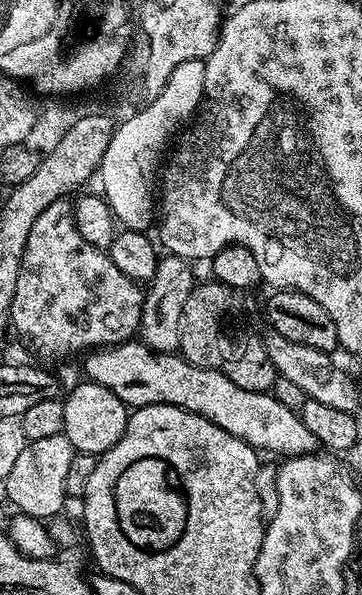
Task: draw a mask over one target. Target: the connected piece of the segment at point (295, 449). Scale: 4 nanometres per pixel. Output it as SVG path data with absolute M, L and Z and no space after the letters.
M133 339L89 352L83 361L83 376L87 380L114 391L114 395L118 395L118 399L122 399L122 403L132 409L141 409L147 405L173 405L185 409L194 415L202 415L202 419L210 419L210 423L222 427L222 431L230 431L230 435L242 439L257 451L265 449L268 453L277 453L280 459L305 457L321 448L320 441L314 439L314 434L308 430L306 423L302 423L299 412L288 409L286 403L278 403L278 399L272 396L271 392L246 391L246 387L238 387L234 379L226 379L220 369L203 369L192 365L175 352L160 353L152 346L145 345L143 340Z

